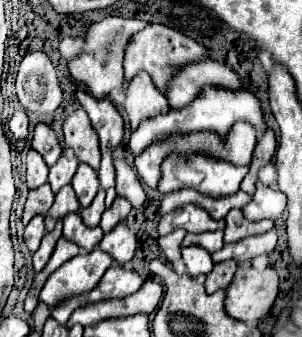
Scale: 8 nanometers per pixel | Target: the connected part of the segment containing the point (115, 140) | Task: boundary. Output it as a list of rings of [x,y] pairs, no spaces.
[[[82,89],[76,91],[76,97],[78,97],[80,105],[86,109],[88,117],[90,117],[90,121],[92,121],[92,125],[100,137],[102,165],[98,169],[98,179],[106,191],[106,207],[112,207],[112,201],[116,199],[112,151],[124,139],[124,119],[108,99],[94,99],[90,93],[86,93]]]

